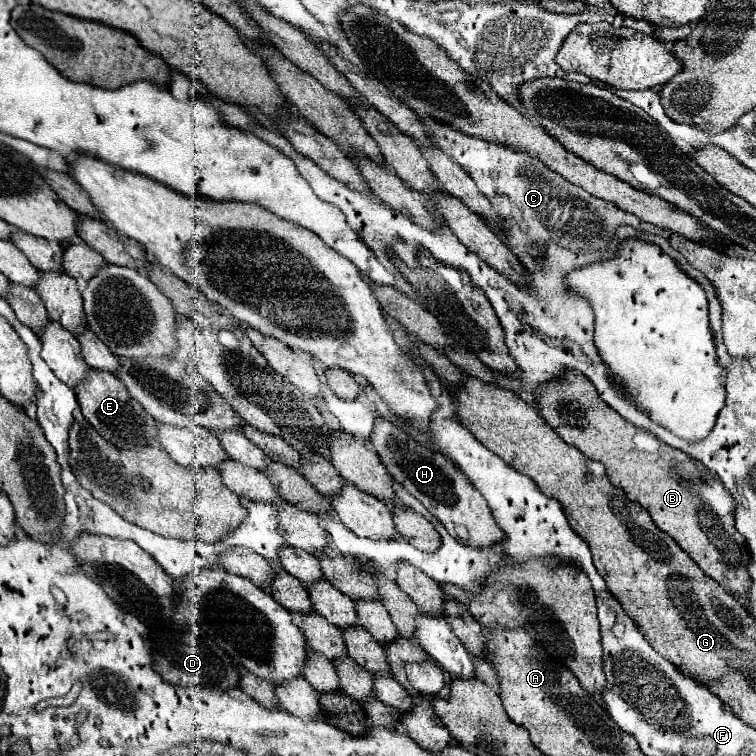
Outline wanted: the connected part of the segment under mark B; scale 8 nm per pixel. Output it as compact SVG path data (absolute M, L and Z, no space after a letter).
M566 373L564 381L552 381L552 385L540 385L536 395L540 401L540 415L568 445L574 445L576 449L580 449L588 459L604 463L612 485L620 487L628 499L638 501L650 513L658 529L668 533L708 577L718 581L734 597L742 597L742 599L748 597L750 583L752 583L748 575L750 553L744 537L734 527L734 509L736 509L734 497L724 489L724 485L718 479L710 485L704 483L702 481L704 471L698 467L698 463L692 457L688 457L678 449L668 447L666 443L658 441L654 435L652 435L652 443L646 441L646 445L652 449L646 451L642 445L636 445L634 437L640 433L640 429L624 421L616 411L612 411L600 399L600 395L596 393L596 387L580 373Z

